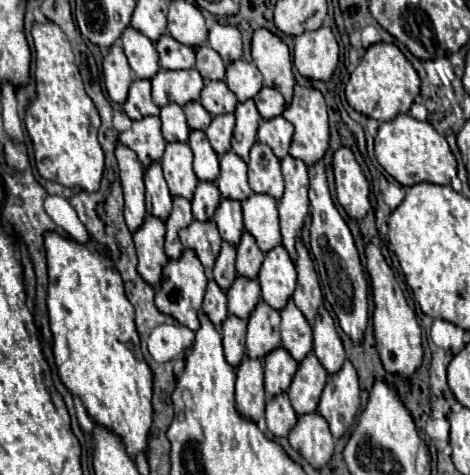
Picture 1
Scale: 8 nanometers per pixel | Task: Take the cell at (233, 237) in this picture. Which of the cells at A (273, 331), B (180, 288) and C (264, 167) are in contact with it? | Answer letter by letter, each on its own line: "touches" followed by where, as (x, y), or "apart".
A: apart
B: apart
C: apart

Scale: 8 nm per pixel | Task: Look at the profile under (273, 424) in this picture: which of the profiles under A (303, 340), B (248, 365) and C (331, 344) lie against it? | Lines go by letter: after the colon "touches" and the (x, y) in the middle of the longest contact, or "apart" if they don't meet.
A: apart
B: touches (264, 407)
C: apart

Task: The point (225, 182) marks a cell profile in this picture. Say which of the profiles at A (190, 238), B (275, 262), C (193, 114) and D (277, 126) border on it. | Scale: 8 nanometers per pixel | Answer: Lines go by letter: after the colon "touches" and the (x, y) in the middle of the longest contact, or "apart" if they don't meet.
A: apart
B: apart
C: apart
D: apart

